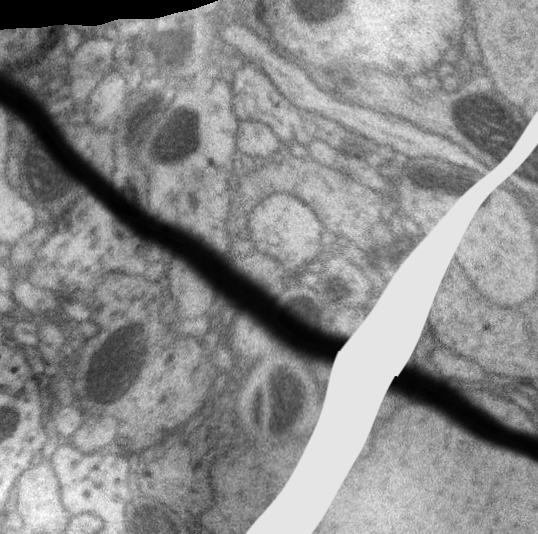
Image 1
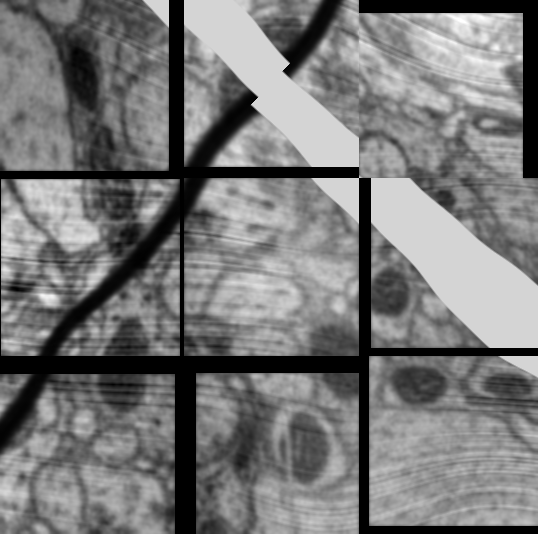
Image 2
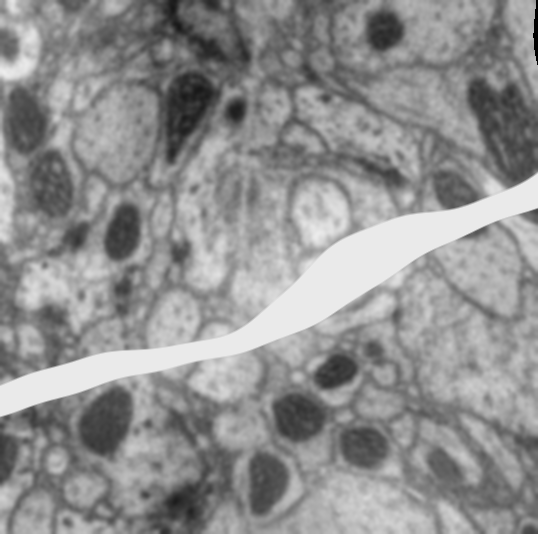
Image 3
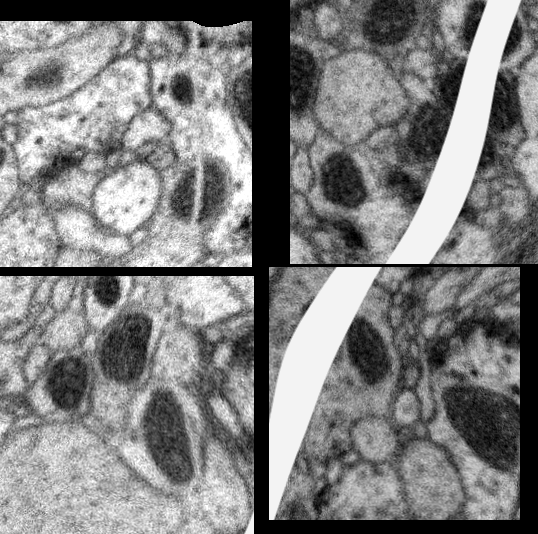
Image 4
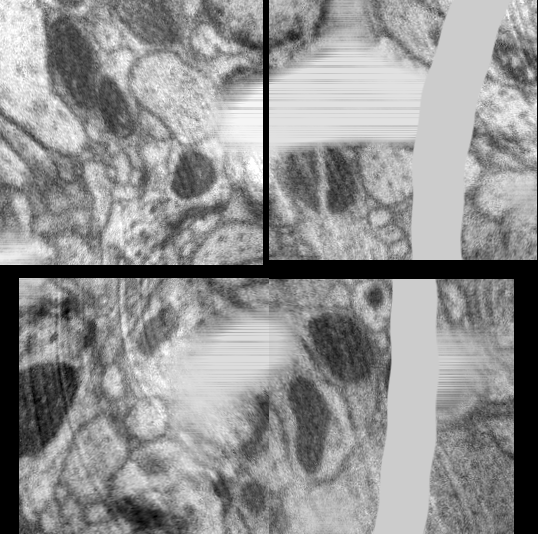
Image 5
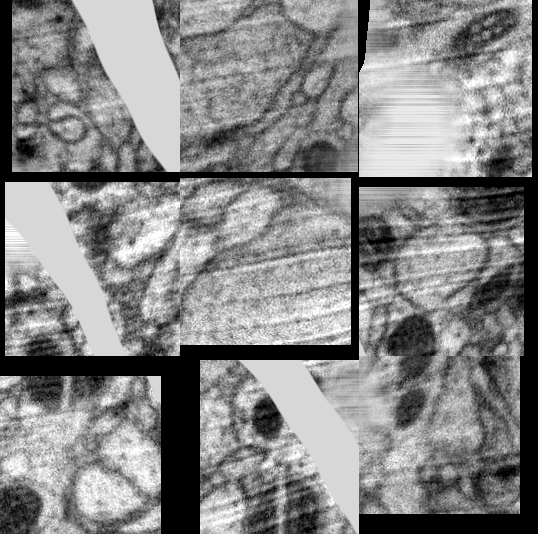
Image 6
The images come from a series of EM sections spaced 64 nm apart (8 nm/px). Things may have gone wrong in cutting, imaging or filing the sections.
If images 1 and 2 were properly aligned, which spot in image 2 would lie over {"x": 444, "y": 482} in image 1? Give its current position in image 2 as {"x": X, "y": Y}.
{"x": 434, "y": 468}

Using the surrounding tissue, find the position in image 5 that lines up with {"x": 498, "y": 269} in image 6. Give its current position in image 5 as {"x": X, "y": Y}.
{"x": 117, "y": 80}

